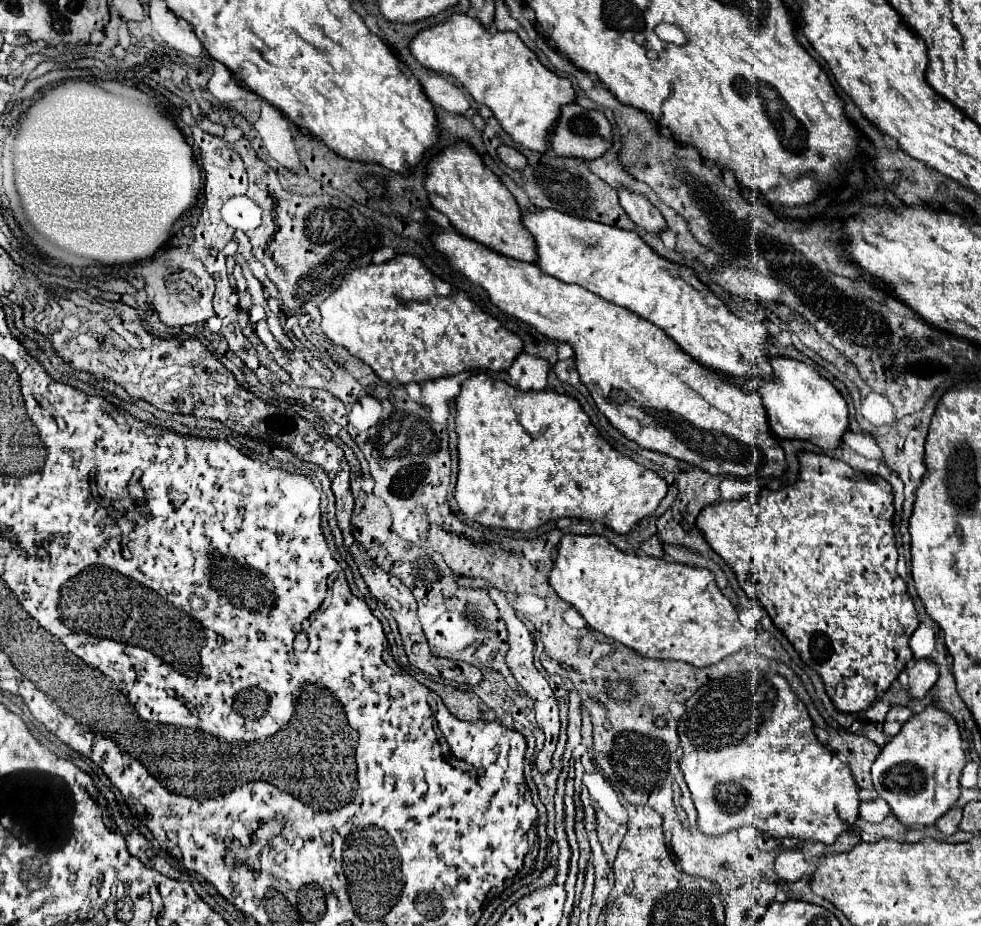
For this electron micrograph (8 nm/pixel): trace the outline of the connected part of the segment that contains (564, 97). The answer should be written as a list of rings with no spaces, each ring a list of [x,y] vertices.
[[[452,14],[444,24],[422,30],[410,42],[410,50],[422,66],[454,76],[478,104],[494,112],[500,128],[516,144],[534,152],[548,152],[548,136],[558,122],[560,106],[576,100],[570,80],[544,68],[516,32],[490,32],[466,14]]]

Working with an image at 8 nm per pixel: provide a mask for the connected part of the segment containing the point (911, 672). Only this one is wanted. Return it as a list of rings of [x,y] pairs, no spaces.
[[[928,658],[916,660],[914,666],[910,666],[906,672],[910,678],[910,694],[914,698],[922,698],[938,680],[938,666]]]

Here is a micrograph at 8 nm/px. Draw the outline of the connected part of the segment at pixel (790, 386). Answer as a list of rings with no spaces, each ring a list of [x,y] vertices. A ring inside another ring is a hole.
[[[772,358],[772,368],[778,380],[746,380],[746,390],[760,390],[768,410],[770,428],[780,440],[806,440],[820,448],[838,448],[844,432],[848,432],[848,402],[832,382],[820,376],[812,366],[790,360]]]

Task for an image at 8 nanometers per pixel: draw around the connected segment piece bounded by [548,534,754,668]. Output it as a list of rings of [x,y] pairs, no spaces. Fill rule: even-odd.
[[[564,534],[558,544],[558,558],[554,560],[548,584],[564,602],[572,604],[588,620],[590,628],[632,648],[646,658],[682,660],[692,666],[704,668],[754,642],[754,630],[740,624],[736,608],[718,590],[718,584],[710,570],[686,566],[680,562],[668,562],[664,558],[626,554],[610,544],[604,536]]]

